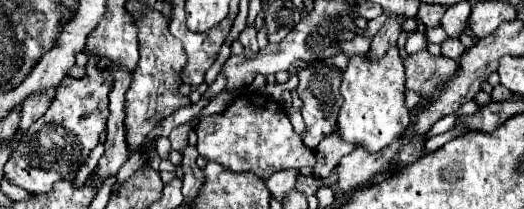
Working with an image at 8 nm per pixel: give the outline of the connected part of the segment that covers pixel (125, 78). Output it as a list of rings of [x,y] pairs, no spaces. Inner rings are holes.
[[[118,67],[114,69],[114,89],[110,93],[110,117],[108,117],[108,135],[106,135],[106,153],[104,157],[100,159],[98,163],[98,187],[102,185],[102,181],[110,175],[116,175],[118,169],[126,163],[126,159],[130,157],[130,149],[128,149],[128,143],[126,143],[126,135],[124,135],[124,95],[130,87],[130,81],[132,81],[132,75],[128,69],[124,67]]]

